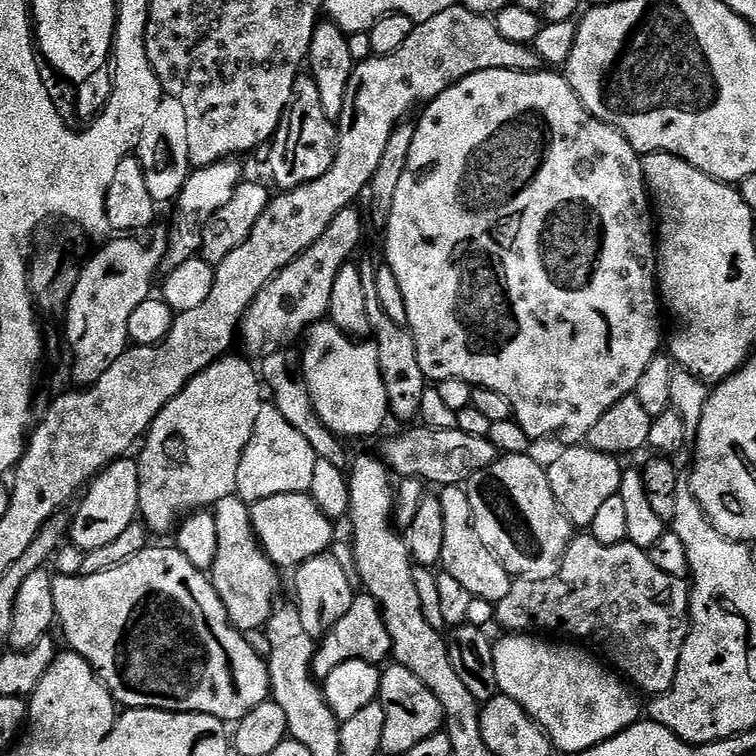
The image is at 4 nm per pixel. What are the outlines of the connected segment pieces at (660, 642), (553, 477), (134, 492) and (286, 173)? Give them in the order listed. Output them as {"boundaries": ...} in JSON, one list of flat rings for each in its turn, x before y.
{"boundaries":[[[580,534,573,539,572,544,568,547,566,554,562,558,560,572,558,574,554,574,545,580,525,580,523,578,513,579,512,585,510,586,510,594,506,594,506,598,499,600,494,607,496,610,495,623,497,625,501,624,501,626,504,627,503,631,505,633,552,634,548,632,561,632,561,634,564,635,561,637,571,638,573,641,583,642,585,645,593,644,593,646,588,645,593,649,600,648,601,653,599,652,599,655,603,657,603,659,607,661,617,673,623,674,627,677,637,689,640,687,642,691,649,692,649,697,652,698,660,696,663,692,668,692,672,689,672,683,678,674,678,662,680,661,680,655,682,654,682,646,686,642,690,627,690,588,683,579,671,577,670,574,663,573,662,570,657,568,657,566,654,566,654,562,651,561,649,553,645,551,645,549,627,542,616,545,603,545,602,542,596,540,591,534]],[[568,446,563,451,564,453,552,465,550,463,547,465,546,471,550,490,554,490,554,498,558,502,558,506,573,526,580,530,591,529,594,518,598,515,598,510,609,501,610,497,617,495,622,473,621,461,608,452,600,452,596,448,587,446]],[[121,458,103,468,96,475,96,479,87,485,75,508,76,514,72,514,70,518,71,543,76,544,87,554,98,550,98,546,107,546,109,542,114,542,114,538,119,538,126,531,126,526,137,523,138,520,140,479,137,461,132,458]],[[308,74,297,76,292,91,292,103,288,106,279,130,270,141,272,153,268,160,272,163,271,183,276,183,277,189,287,190,322,178,322,174,330,170,336,157,337,139,337,125,326,114,315,81]]]}

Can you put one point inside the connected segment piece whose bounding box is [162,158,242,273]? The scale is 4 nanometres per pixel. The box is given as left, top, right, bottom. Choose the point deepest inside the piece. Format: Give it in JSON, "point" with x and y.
{"point":[207,189]}

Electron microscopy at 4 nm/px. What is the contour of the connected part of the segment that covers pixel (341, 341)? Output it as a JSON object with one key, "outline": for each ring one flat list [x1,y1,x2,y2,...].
{"outline":[[331,322,313,324,306,333,307,340,308,349,302,352,302,375,316,415,341,438,374,435,390,416,375,343,353,338]]}

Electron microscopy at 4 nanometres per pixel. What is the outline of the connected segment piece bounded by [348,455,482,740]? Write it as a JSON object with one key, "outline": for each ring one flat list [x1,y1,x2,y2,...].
{"outline":[[360,456,357,460,355,457,351,461,348,476,355,575,358,580,360,575,361,582,368,587,365,588,367,595,376,599,382,609,384,625,392,638,391,659,406,666,410,674,418,674,418,678,432,691,434,698,438,698,444,711,443,727,448,737,453,739,455,736,476,734,476,740,482,740,481,701,476,700,462,678,458,678,454,662,450,662,447,639,442,635,441,629,430,626,430,622,426,622,426,614,422,614,422,602,418,602,418,590,414,586,414,561,409,555,408,541,398,531,392,518,394,480,383,459,373,456]]}

